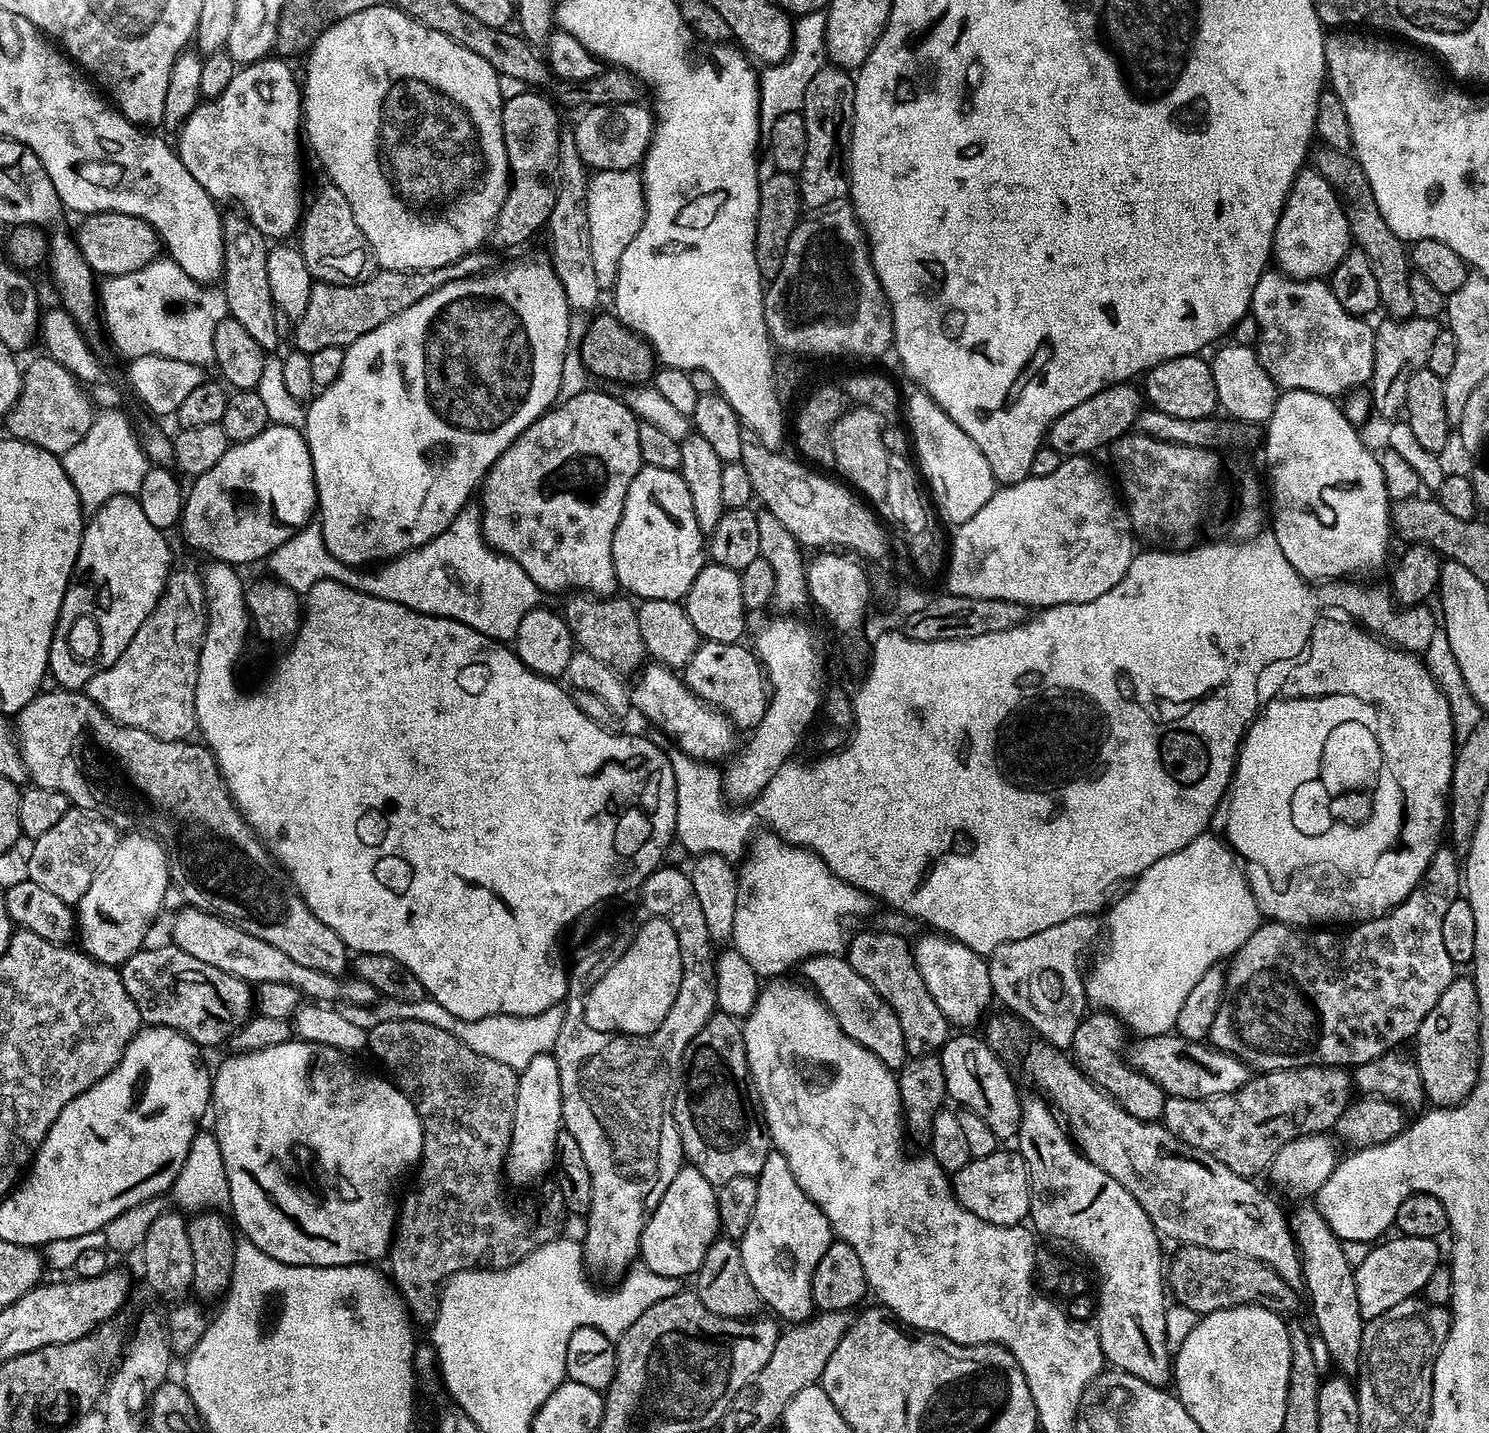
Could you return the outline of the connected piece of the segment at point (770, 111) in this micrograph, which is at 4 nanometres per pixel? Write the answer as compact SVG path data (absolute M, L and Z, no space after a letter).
M823 11L807 12L805 16L795 21L792 30L792 49L786 59L780 64L767 65L759 73L760 78L760 127L768 129L782 118L782 114L801 111L804 107L806 86L810 86L810 78L818 74L818 70L825 67L827 15Z

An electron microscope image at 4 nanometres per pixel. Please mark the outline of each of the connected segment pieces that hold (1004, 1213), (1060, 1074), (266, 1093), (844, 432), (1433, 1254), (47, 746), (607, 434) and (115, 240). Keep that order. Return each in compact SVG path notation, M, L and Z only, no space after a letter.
M997 1150L989 1156L977 1156L962 1166L962 1170L954 1173L951 1181L956 1200L966 1206L970 1214L978 1214L978 1218L994 1226L1020 1226L1029 1219L1028 1207L1032 1191L1028 1181L1028 1167L1019 1151Z
M1007 1010L989 1015L983 1021L982 1039L1000 1055L1001 1060L1024 1060L1028 1076L1037 1084L1039 1091L1046 1097L1049 1105L1062 1117L1066 1131L1073 1144L1084 1153L1085 1158L1094 1162L1110 1178L1114 1178L1146 1210L1150 1222L1161 1237L1169 1236L1180 1246L1193 1244L1206 1250L1222 1250L1254 1258L1270 1266L1291 1288L1299 1289L1304 1283L1304 1265L1296 1250L1296 1239L1292 1237L1289 1217L1264 1192L1259 1192L1246 1176L1239 1176L1230 1166L1218 1162L1210 1154L1179 1140L1163 1123L1134 1118L1118 1101L1111 1100L1085 1072L1080 1071L1076 1061L1067 1051L1055 1048L1041 1038L1034 1038L1027 1024L1019 1016Z
M293 1038L282 1042L278 1046L266 1046L262 1050L254 1050L253 1052L236 1052L232 1054L229 1060L224 1060L220 1064L220 1069L215 1069L212 1076L212 1094L210 1097L210 1108L214 1113L216 1111L216 1128L214 1127L214 1135L218 1146L222 1150L222 1158L224 1159L224 1169L226 1170L226 1182L228 1183L228 1204L231 1219L234 1221L235 1227L242 1233L243 1239L249 1240L254 1246L258 1246L258 1250L262 1250L266 1254L270 1254L270 1258L274 1258L278 1262L286 1262L294 1266L314 1266L315 1268L329 1268L330 1266L346 1266L347 1264L368 1264L369 1262L380 1262L388 1255L388 1249L392 1246L392 1233L394 1231L394 1221L398 1216L398 1200L392 1197L392 1191L396 1188L396 1183L407 1174L408 1171L415 1169L420 1163L420 1156L424 1153L424 1131L422 1130L422 1122L420 1115L416 1113L416 1107L410 1102L408 1095L401 1088L396 1087L391 1079L383 1080L380 1076L364 1076L360 1080L360 1085L356 1085L356 1072L352 1069L352 1064L347 1055L337 1048L329 1047L326 1054L328 1057L323 1060L322 1057L316 1056L318 1052L317 1045L304 1039Z
M852 406L838 417L836 424L831 428L832 460L840 467L839 475L869 501L878 496L878 505L880 496L888 500L888 491L893 487L892 456L888 453L887 442L884 441L883 423L885 424L885 421L880 413L873 408Z
M1403 1234L1393 1237L1393 1240L1385 1239L1369 1247L1372 1249L1361 1258L1360 1264L1358 1260L1355 1265L1358 1310L1363 1314L1365 1321L1378 1318L1378 1314L1386 1314L1386 1310L1398 1306L1398 1302L1419 1297L1430 1274L1434 1274L1434 1270L1441 1267L1440 1248L1436 1240Z
M80 690L40 692L21 712L16 713L14 731L20 746L20 756L24 760L31 783L35 787L58 790L58 794L66 794L69 805L82 808L86 812L97 814L121 812L122 815L129 816L136 823L133 825L139 826L157 837L168 853L168 874L171 883L181 892L183 899L191 907L201 908L210 914L222 917L223 920L229 920L231 924L237 924L242 930L254 934L254 938L262 938L262 942L270 942L270 946L282 950L282 954L286 954L293 962L298 962L301 966L307 966L309 970L318 970L322 974L330 974L337 978L343 977L347 973L344 972L347 968L349 971L350 950L344 945L342 938L338 938L338 934L334 934L334 930L330 930L330 926L326 926L326 922L322 922L322 918L318 918L310 910L310 906L306 906L306 902L300 897L300 891L292 885L292 879L288 877L287 872L280 867L280 863L274 859L264 843L255 836L252 827L244 820L243 814L236 809L236 803L232 801L228 787L225 786L224 780L220 776L212 751L203 743L192 744L193 742L188 740L163 740L154 734L146 734L146 730L118 724L107 716L87 694Z
M589 390L582 394L574 394L574 398L560 400L555 406L548 409L544 415L539 416L527 430L514 441L499 458L496 459L487 476L482 481L482 491L478 496L480 509L480 529L484 540L496 552L510 557L522 570L526 570L529 578L540 587L541 593L564 592L571 593L579 590L584 594L591 594L601 598L607 598L617 591L616 571L614 570L614 554L612 543L614 542L614 530L622 518L622 510L626 502L626 494L630 490L630 482L640 472L642 461L638 450L638 426L640 421L629 409L619 395L611 396L608 392L595 392Z
M93 212L85 215L74 239L82 258L90 265L97 277L121 276L134 270L142 270L150 261L161 255L160 236L142 218L117 212Z

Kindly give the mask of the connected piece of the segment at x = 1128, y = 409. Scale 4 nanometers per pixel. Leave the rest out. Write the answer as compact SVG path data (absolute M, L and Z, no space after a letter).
M1135 383L1112 384L1094 394L1094 398L1078 402L1074 410L1066 410L1062 418L1052 423L1046 437L1047 447L1058 450L1062 458L1096 454L1092 452L1098 451L1099 448L1107 449L1119 436L1129 435L1136 428L1136 419L1140 417L1141 411L1142 392Z

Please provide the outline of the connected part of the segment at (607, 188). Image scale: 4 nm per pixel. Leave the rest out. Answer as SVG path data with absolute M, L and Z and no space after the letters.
M618 170L597 171L588 181L588 225L590 226L590 258L594 258L594 274L598 274L598 286L608 290L615 285L618 266L626 246L634 242L634 234L644 221L644 182L641 173L636 170L619 172Z

